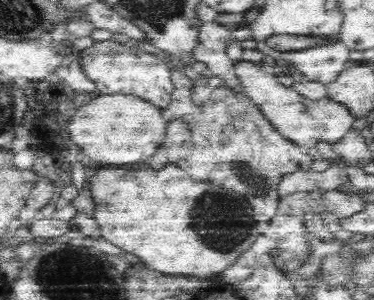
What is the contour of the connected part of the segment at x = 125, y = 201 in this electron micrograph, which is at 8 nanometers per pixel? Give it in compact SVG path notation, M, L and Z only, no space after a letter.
M168 163L164 165L162 169L100 169L96 171L96 175L90 179L90 195L92 195L92 217L98 221L98 229L100 229L100 235L102 239L106 239L108 243L116 245L118 249L126 251L126 253L132 253L136 255L150 271L158 271L158 273L164 273L164 275L196 275L196 277L202 277L202 279L212 279L216 281L218 275L222 275L224 269L228 269L230 265L236 263L236 259L240 257L240 253L248 251L250 245L254 245L258 233L256 233L256 223L252 219L252 207L250 203L236 191L228 191L216 183L208 183L208 181L194 181L188 177L188 173L180 167L180 165L174 165L174 163Z

